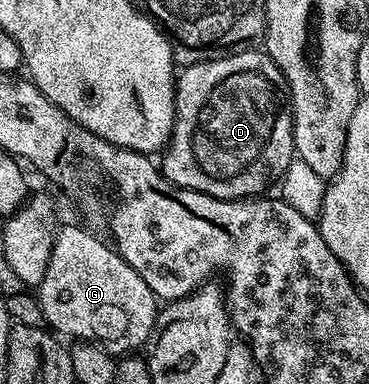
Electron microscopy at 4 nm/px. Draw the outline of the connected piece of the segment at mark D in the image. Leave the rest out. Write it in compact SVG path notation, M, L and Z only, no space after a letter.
M256 48L225 53L179 71L176 80L176 122L163 151L164 177L175 186L215 198L239 200L260 196L272 181L284 177L294 159L292 111L284 74L267 53Z

